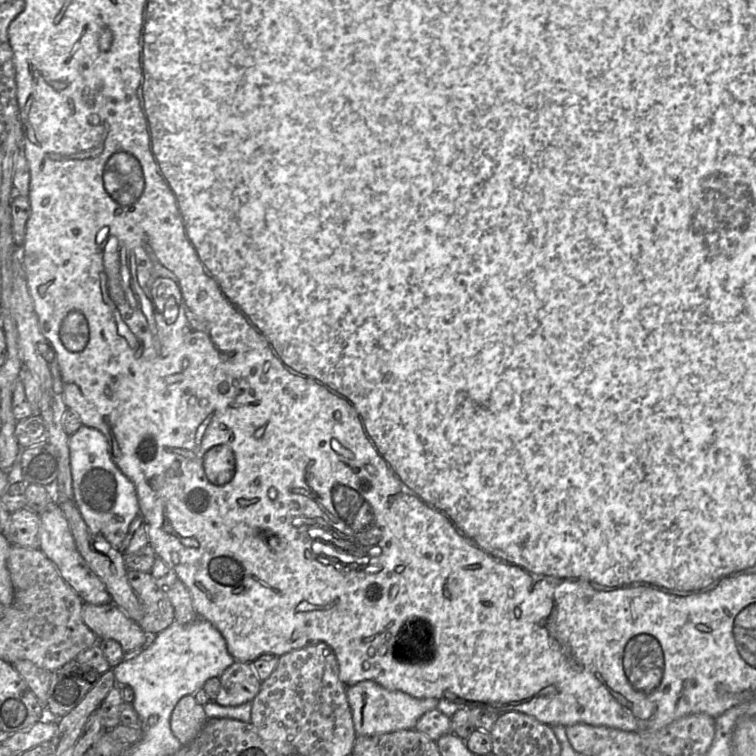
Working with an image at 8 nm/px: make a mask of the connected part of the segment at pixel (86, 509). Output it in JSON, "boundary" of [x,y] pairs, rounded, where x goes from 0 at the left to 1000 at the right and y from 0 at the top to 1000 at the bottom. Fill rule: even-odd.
{"boundary":[[[108,562],[91,577],[90,589],[98,664],[119,704],[157,728],[173,690],[185,679],[179,642],[151,612],[131,569]]]}

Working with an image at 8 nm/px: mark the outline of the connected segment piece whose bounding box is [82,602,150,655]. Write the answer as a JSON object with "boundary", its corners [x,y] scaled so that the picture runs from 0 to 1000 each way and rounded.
{"boundary":[[[110,796],[108,819],[131,845],[155,848],[167,866],[180,866],[198,845],[183,824],[149,796],[138,800]]]}

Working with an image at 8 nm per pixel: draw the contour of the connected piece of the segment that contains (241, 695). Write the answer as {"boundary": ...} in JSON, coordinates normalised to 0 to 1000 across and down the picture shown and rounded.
{"boundary":[[[311,874],[290,897],[291,913],[284,927],[294,934],[333,929],[347,903],[332,877],[317,874]]]}

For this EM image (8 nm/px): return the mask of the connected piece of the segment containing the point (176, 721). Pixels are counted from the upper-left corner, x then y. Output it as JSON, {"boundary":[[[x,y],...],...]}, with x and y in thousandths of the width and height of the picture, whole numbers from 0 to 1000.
{"boundary":[[[246,919],[229,938],[225,963],[241,987],[249,987],[263,972],[274,951],[270,935],[258,926],[255,919]]]}

